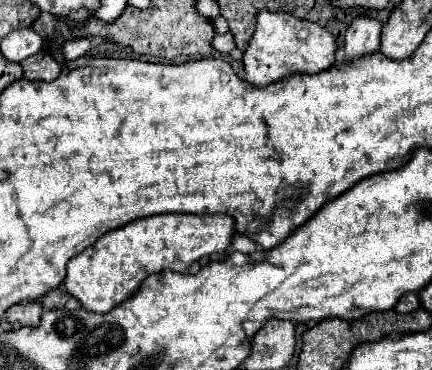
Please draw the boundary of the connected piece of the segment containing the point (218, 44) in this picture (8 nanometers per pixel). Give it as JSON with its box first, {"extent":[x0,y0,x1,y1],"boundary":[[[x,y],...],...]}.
{"extent":[212,31,236,53],"boundary":[[[226,31],[226,33],[218,33],[216,37],[214,37],[214,41],[212,41],[212,45],[214,45],[214,49],[216,51],[220,51],[220,53],[230,53],[236,45],[234,45],[234,35],[232,35],[232,31]]]}

